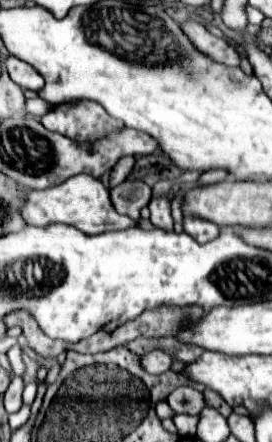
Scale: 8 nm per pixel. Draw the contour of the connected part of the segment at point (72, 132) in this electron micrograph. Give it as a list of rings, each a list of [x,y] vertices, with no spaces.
[[[81,101],[77,105],[57,105],[41,117],[43,127],[57,131],[73,141],[95,141],[113,129],[121,129],[123,123],[109,117],[109,113],[95,101]]]

